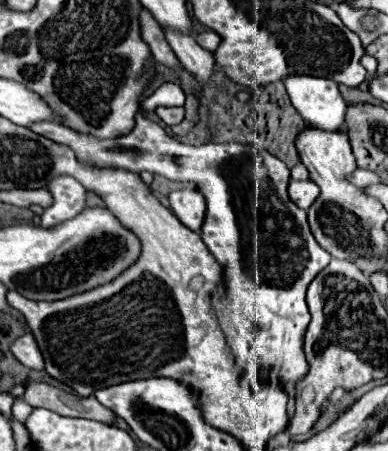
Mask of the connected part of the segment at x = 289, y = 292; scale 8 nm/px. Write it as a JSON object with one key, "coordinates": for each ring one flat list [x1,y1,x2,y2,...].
{"coordinates":[[142,113,135,116,132,133,118,139,98,139,48,121,34,123,30,129,52,141,66,143,86,167,120,167,134,173,150,171,178,183,196,183,208,203,200,235,224,267,224,313,232,319,236,333,250,345,252,373,248,371,246,379,248,383,278,379,292,401,296,381,308,371,304,357,304,333,310,323,304,299,306,289,330,263,332,255,316,243,308,229,306,211,292,205,286,193,290,169,256,145,180,143]]}

